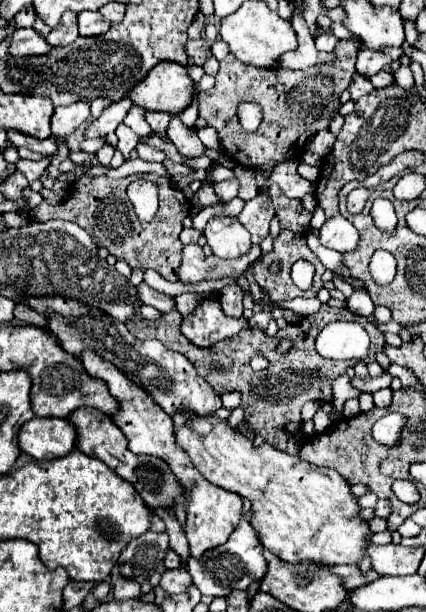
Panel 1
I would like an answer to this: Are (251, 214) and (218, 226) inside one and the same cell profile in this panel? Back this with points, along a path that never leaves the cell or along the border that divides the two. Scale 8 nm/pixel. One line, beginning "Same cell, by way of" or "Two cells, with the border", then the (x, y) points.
Two cells, with the border (237, 217), (238, 221), (240, 221), (240, 223), (243, 225), (243, 228), (246, 228), (247, 232), (250, 232), (251, 242), (253, 244)

